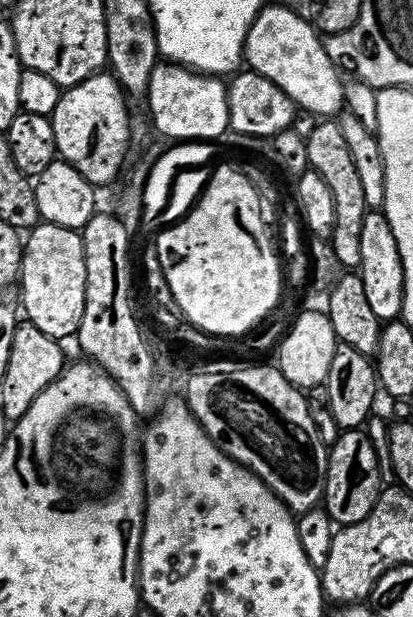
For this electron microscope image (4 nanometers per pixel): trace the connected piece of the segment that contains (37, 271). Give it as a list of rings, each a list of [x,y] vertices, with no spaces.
[[[45,221],[31,227],[23,242],[23,260],[17,282],[23,285],[21,310],[26,321],[56,340],[64,340],[70,334],[72,337],[85,312],[87,277],[82,233]]]

